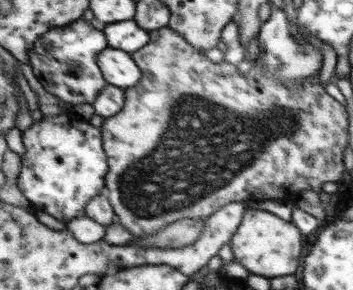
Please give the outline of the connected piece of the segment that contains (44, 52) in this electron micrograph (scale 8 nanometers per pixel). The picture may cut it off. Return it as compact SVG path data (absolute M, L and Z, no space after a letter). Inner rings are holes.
M82 18L72 25L53 28L40 38L31 50L30 64L46 91L61 98L69 106L93 106L110 83L98 60L110 47L105 31Z

